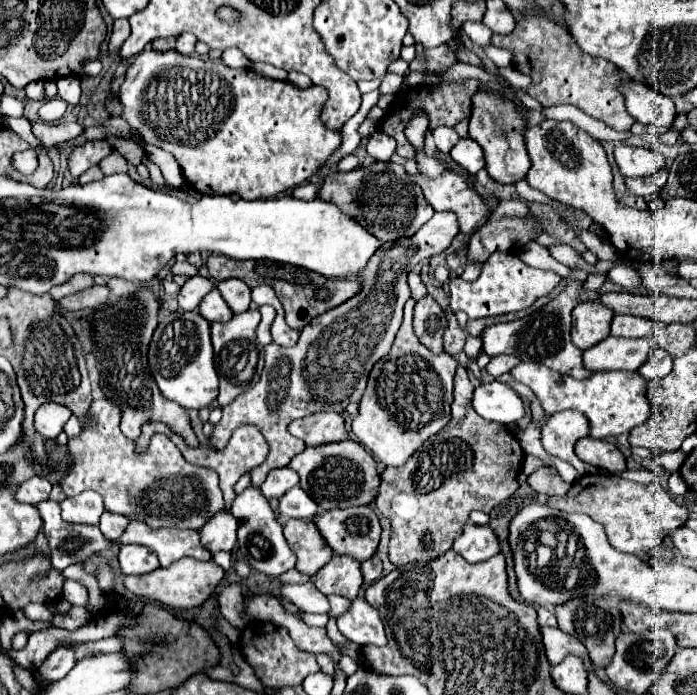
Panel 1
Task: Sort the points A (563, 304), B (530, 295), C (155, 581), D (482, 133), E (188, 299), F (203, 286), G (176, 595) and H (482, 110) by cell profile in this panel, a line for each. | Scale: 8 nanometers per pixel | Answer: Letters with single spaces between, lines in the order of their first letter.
A
B
C G
D H
E F

